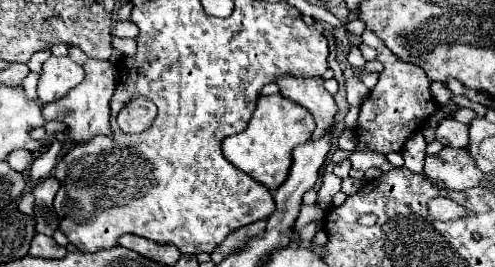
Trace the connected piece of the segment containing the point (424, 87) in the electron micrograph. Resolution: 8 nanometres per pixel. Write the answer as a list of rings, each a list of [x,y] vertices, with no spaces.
[[[366,29],[362,33],[362,43],[378,51],[376,61],[380,61],[384,69],[380,71],[380,79],[376,87],[370,91],[368,99],[360,105],[360,117],[356,127],[358,133],[356,151],[376,151],[382,155],[390,151],[402,151],[408,137],[416,133],[420,125],[428,119],[428,115],[432,115],[438,107],[430,93],[430,81],[420,67],[412,63],[404,63],[396,55],[392,55],[388,47],[374,37],[372,31]]]

